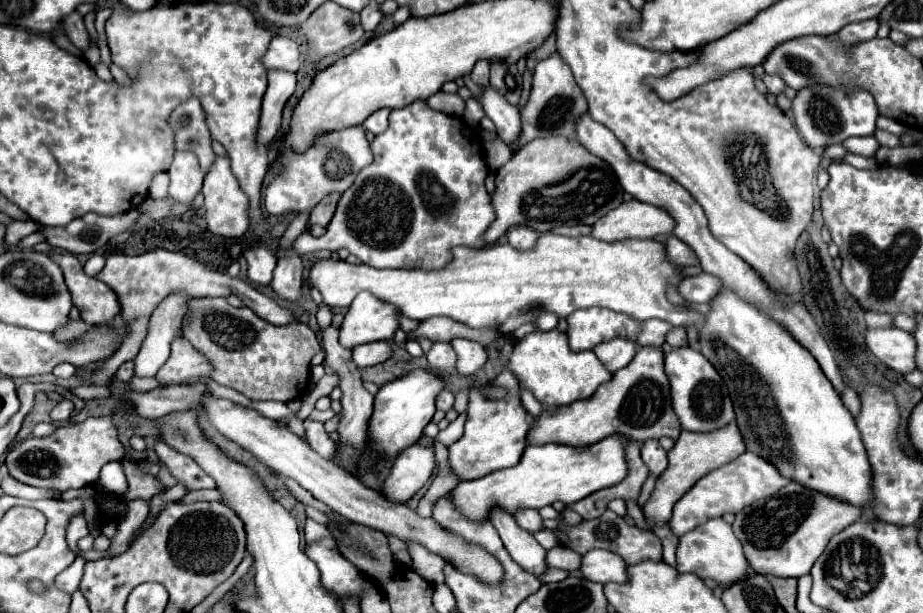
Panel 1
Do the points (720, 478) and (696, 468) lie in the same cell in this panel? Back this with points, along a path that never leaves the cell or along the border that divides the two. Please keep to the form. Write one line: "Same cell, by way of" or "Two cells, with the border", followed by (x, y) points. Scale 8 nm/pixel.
Two cells, with the border (677, 503), (699, 479), (702, 479), (707, 473), (711, 473), (711, 471), (734, 461), (743, 453), (746, 453), (746, 451)

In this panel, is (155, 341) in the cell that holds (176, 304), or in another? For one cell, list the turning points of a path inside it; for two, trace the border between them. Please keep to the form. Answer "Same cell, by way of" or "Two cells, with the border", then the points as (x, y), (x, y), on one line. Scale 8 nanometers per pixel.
Same cell, by way of (165, 324)

